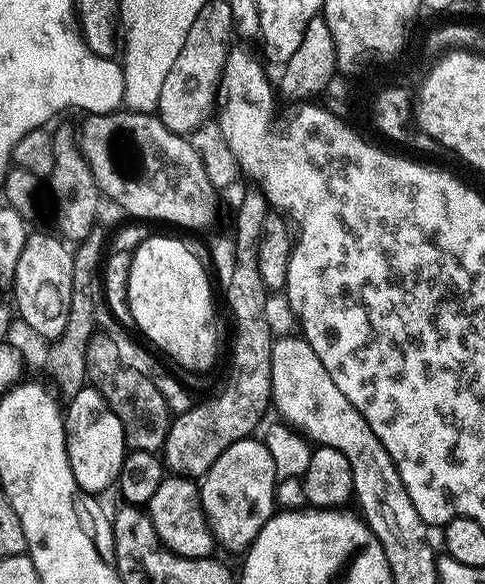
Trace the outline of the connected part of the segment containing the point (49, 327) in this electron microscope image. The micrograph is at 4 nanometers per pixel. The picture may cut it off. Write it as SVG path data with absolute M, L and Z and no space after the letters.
M33 231L26 238L12 280L14 289L16 288L14 308L19 319L21 316L25 326L30 331L37 332L45 342L57 340L66 330L74 273L73 249L59 235L49 232Z

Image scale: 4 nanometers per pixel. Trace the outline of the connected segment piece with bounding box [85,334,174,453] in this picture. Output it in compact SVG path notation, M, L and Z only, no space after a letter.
M96 334L88 344L85 356L87 383L106 398L110 410L118 414L118 422L124 427L124 442L134 452L155 452L163 449L167 432L171 428L173 414L169 411L161 391L146 378L145 374L122 362L121 351L113 339Z

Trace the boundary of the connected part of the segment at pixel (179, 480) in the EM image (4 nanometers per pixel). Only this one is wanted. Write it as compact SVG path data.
M175 474L165 475L162 486L158 486L154 498L150 498L146 511L154 522L154 530L159 534L161 542L176 556L206 560L213 555L212 548L217 547L216 537L212 535L212 527L208 525L202 510L200 490L195 479Z

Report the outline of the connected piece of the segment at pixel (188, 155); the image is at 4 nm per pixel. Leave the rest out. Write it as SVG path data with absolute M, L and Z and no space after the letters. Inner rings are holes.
M117 110L107 112L106 114L88 114L83 117L80 128L78 127L78 143L80 153L86 158L86 162L90 166L90 170L94 174L96 184L100 188L101 193L105 197L108 196L121 208L124 212L129 212L129 217L135 218L140 222L151 222L150 220L165 220L168 224L177 224L180 228L204 228L216 216L216 196L218 189L210 182L210 178L206 178L206 170L202 166L202 160L198 158L198 154L192 148L191 139L185 138L183 135L174 133L167 129L160 121L156 114L147 112L130 112L127 110Z

